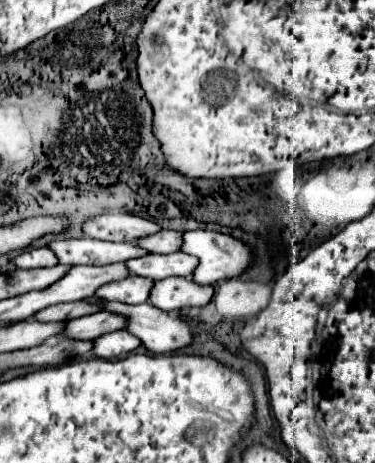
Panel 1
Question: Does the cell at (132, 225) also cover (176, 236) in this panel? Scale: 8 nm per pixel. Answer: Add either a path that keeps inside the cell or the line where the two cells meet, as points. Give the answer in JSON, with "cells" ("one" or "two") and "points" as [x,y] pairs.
{"cells":"two","points":[[136,244],[136,242],[139,242],[139,239],[154,235],[155,233],[159,233],[159,231],[162,231],[162,229]]}

